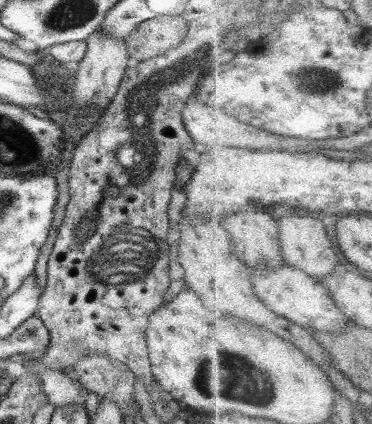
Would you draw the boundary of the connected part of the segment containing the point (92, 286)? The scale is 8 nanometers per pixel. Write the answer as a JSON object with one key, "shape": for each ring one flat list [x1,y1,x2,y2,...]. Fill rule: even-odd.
{"shape":[[187,37,184,39,178,47,168,49,162,55,154,57,154,59,146,59,142,61,140,65,136,65,133,68,127,68,122,81,120,81,120,89,118,93,114,95,114,99,110,102,110,105,104,111,104,115,98,125,94,127,89,133,81,136,80,143,74,143,70,147,72,149,72,160,70,167,70,176,68,178,68,187,70,200,66,206,64,219,62,224,58,228,58,235,55,239,53,250,49,256,48,261,48,278,46,287,43,289,41,295,41,301,36,309,35,315,38,316,44,325,48,328,50,333,50,343,48,344,46,354,41,357,40,363,52,368,54,370,60,370,64,372,66,368,74,367,76,360,82,356,82,354,98,352,101,358,112,359,112,361,120,362,122,365,126,365,135,374,135,377,142,381,143,385,147,389,162,387,156,377,152,374,152,365,149,357,149,351,147,347,147,340,145,339,145,331,148,327,148,316,152,315,158,307,164,303,164,293,168,289,170,282,173,278,169,274,170,257,168,251,170,251,170,245,166,242,168,237,168,231,170,231,170,219,168,218,168,204,170,203,170,195,172,188,174,188,174,181,176,181,176,174,174,168,182,168,181,162,185,154,190,154,194,150,198,150,199,146,196,141,190,137,187,133,183,122,181,121,181,111,186,104,186,100,190,96,194,95,198,80,204,73,204,70,210,64,208,59,208,46,202,43,204,39,196,37],[122,147,135,147,136,151,140,155,144,155,144,163,136,163,130,167,130,171,125,166,122,166,116,155]]}

